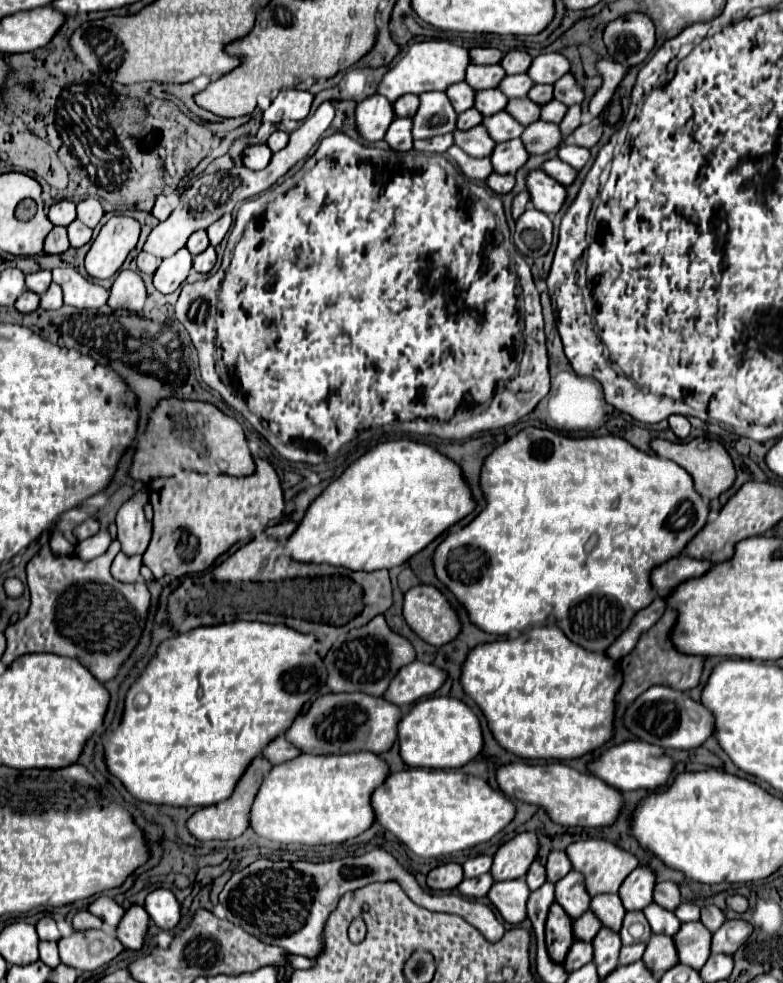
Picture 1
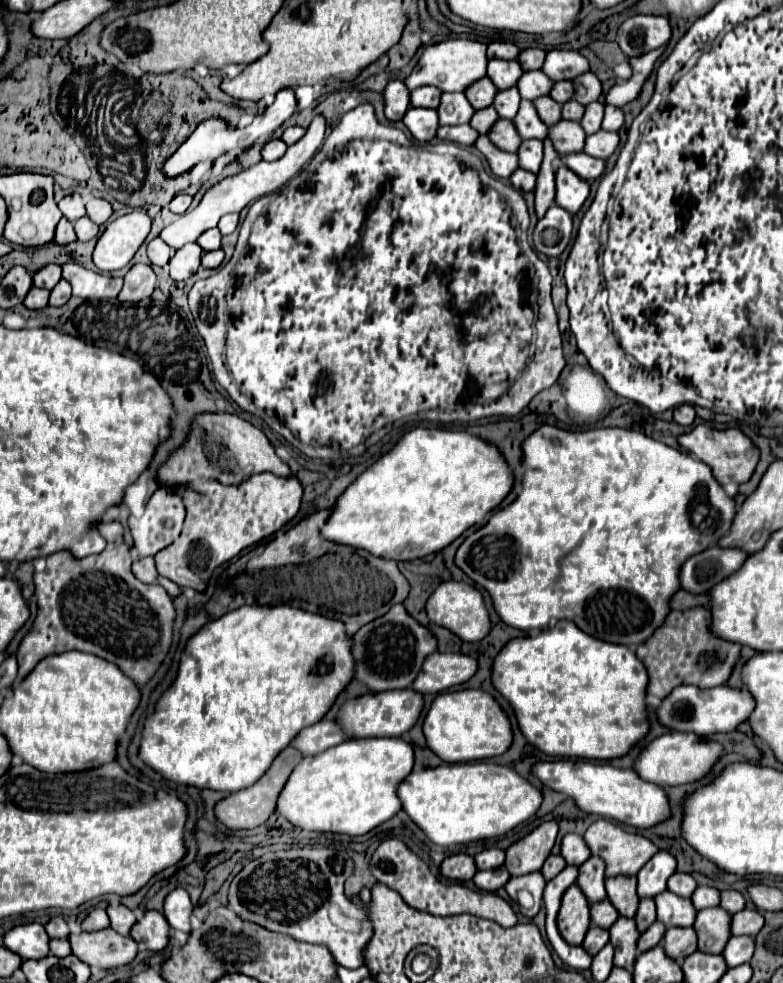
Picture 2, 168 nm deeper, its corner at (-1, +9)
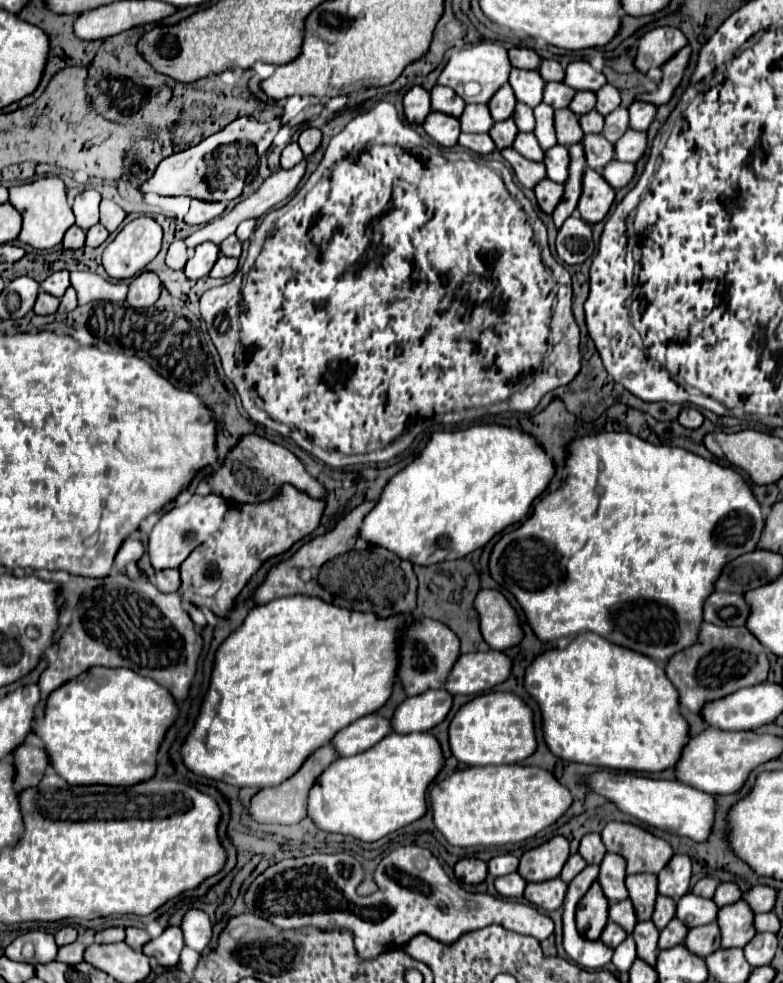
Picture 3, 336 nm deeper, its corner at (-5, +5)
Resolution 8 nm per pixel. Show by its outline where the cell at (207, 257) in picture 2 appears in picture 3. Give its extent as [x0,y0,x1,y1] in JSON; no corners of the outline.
[210,255,238,277]

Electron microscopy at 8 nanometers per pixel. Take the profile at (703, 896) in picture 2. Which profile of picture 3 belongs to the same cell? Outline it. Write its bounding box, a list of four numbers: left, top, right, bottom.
[714,883,742,907]

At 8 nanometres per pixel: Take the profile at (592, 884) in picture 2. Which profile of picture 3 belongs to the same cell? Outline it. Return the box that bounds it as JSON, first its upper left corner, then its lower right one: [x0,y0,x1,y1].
[598,853,628,903]

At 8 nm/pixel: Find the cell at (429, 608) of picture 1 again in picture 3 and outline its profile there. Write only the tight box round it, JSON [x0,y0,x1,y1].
[476,589,524,651]

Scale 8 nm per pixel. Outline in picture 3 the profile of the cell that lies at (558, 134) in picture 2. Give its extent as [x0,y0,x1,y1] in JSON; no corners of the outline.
[584,135,616,169]

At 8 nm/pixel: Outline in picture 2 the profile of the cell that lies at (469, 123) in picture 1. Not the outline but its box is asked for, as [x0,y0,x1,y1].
[470,107,498,135]

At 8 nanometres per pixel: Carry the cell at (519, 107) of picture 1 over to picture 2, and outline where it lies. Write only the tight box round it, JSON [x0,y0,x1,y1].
[532,95,560,125]

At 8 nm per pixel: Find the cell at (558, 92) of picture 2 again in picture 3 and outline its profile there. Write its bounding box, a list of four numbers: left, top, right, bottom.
[570,91,596,115]

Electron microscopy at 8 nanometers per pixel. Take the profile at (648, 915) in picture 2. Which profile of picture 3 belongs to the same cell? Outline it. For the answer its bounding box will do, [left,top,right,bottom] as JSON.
[652,895,676,929]

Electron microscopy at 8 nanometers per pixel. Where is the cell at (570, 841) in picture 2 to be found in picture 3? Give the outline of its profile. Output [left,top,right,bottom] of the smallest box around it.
[578,833,606,865]

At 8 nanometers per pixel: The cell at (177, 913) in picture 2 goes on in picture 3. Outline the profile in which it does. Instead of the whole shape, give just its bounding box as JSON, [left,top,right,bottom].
[182,909,212,953]

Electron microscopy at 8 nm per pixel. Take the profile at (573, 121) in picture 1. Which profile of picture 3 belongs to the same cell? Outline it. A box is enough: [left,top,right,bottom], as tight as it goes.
[604,107,630,143]

